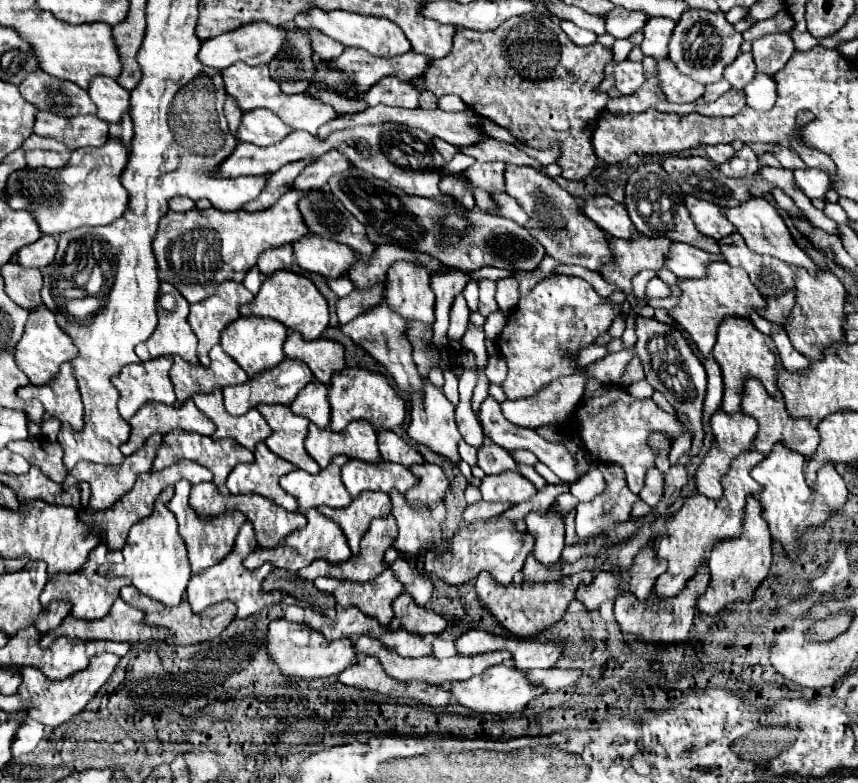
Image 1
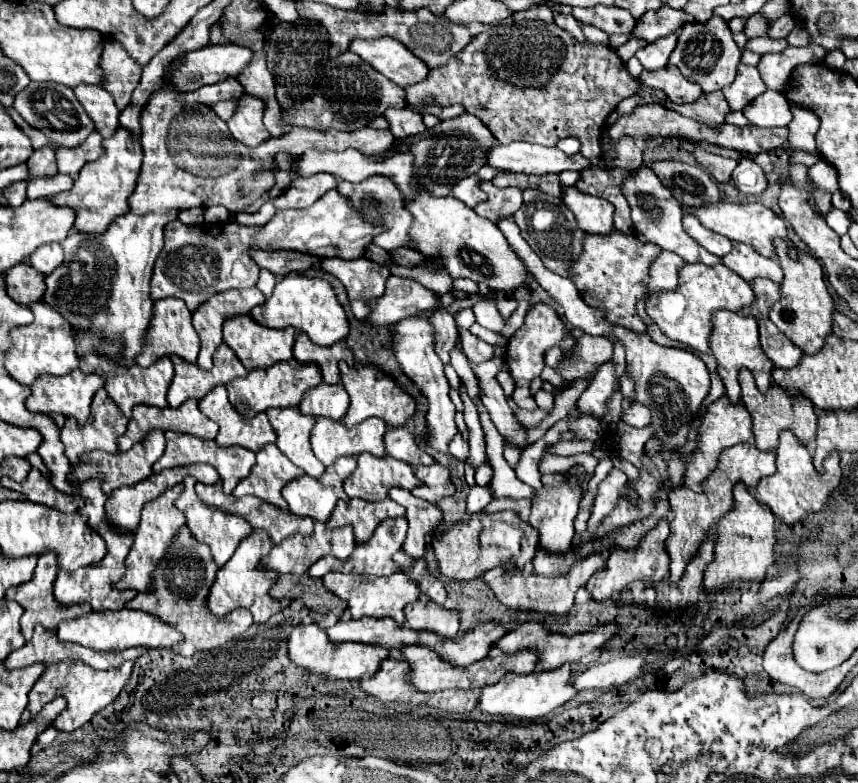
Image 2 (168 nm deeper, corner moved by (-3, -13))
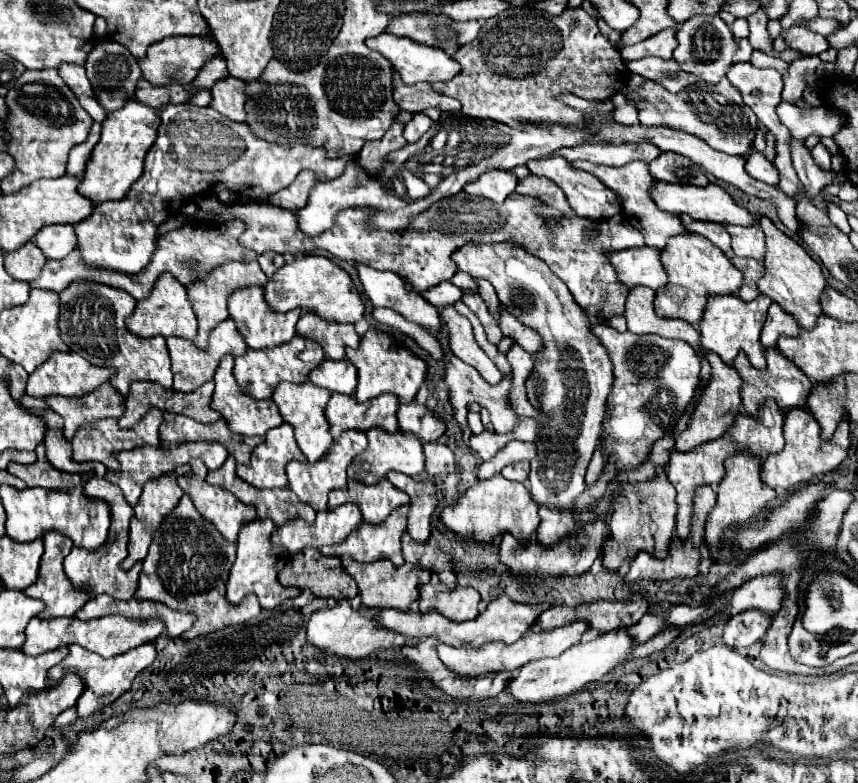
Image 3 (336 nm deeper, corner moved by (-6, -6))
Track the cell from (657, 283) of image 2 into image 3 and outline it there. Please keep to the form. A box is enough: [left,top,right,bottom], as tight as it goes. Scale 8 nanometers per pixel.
[611,247,667,291]

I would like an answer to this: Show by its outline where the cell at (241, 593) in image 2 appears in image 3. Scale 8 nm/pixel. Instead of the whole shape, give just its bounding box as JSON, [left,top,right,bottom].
[227,519,291,609]

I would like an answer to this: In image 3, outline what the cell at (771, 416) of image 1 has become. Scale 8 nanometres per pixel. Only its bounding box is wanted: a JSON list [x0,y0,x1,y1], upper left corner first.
[735,347,813,417]

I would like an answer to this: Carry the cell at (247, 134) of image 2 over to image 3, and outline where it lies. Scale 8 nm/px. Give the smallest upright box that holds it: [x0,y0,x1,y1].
[209,77,247,123]

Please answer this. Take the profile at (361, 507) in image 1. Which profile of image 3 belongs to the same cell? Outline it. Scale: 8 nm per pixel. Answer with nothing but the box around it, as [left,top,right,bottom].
[329,479,409,523]

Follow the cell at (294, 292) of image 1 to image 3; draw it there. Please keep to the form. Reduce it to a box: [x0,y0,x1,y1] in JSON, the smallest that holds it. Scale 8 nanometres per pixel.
[263,255,365,323]

